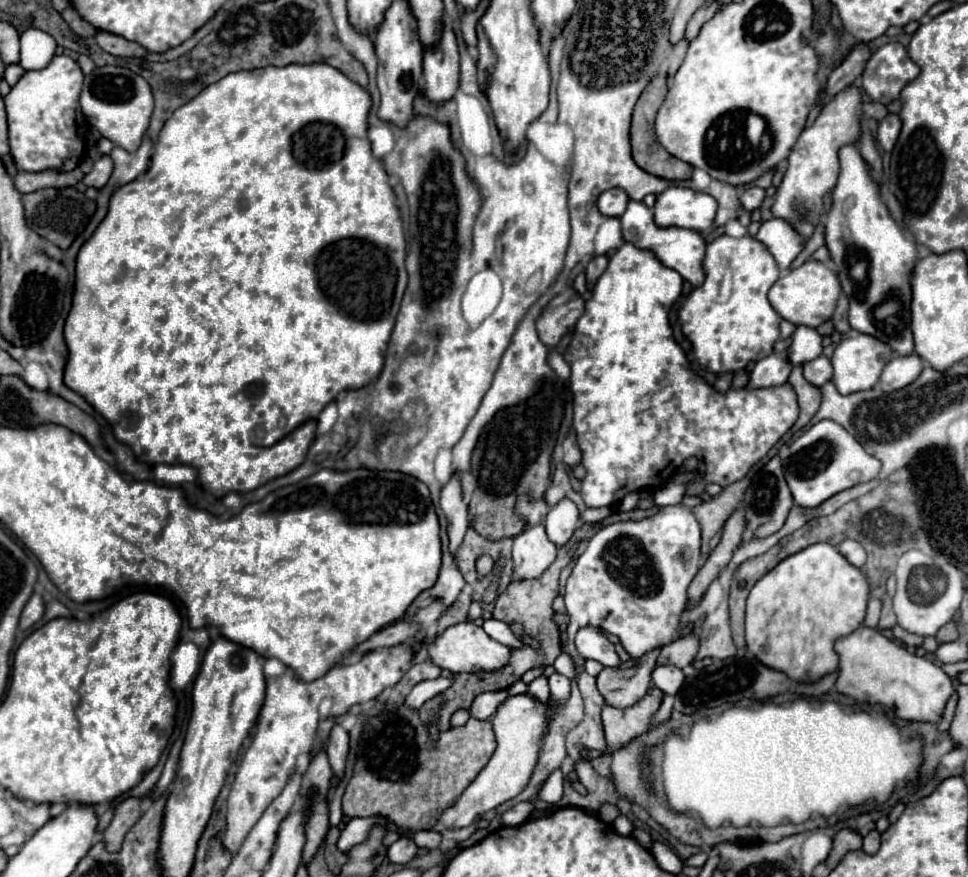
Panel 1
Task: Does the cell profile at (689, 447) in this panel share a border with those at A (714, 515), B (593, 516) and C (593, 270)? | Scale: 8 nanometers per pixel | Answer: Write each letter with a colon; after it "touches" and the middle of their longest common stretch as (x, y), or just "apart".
A: touches (733, 482)
B: touches (600, 506)
C: touches (605, 269)

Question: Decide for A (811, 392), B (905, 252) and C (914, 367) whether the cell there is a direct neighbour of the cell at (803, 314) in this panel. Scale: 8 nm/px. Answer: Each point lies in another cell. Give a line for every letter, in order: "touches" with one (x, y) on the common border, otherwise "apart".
A: apart
B: touches (839, 280)
C: apart

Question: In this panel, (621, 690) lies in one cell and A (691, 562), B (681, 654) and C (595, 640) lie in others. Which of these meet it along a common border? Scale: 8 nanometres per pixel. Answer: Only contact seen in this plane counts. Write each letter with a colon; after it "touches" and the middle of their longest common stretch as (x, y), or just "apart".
A: touches (647, 652)
B: touches (658, 656)
C: touches (614, 666)

